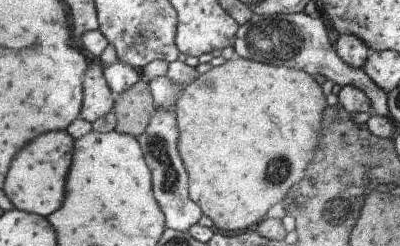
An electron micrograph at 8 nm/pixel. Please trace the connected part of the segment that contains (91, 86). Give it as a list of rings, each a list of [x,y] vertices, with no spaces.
[[[90,59],[83,76],[83,103],[79,116],[91,123],[112,111],[116,99],[103,70],[102,62]]]

